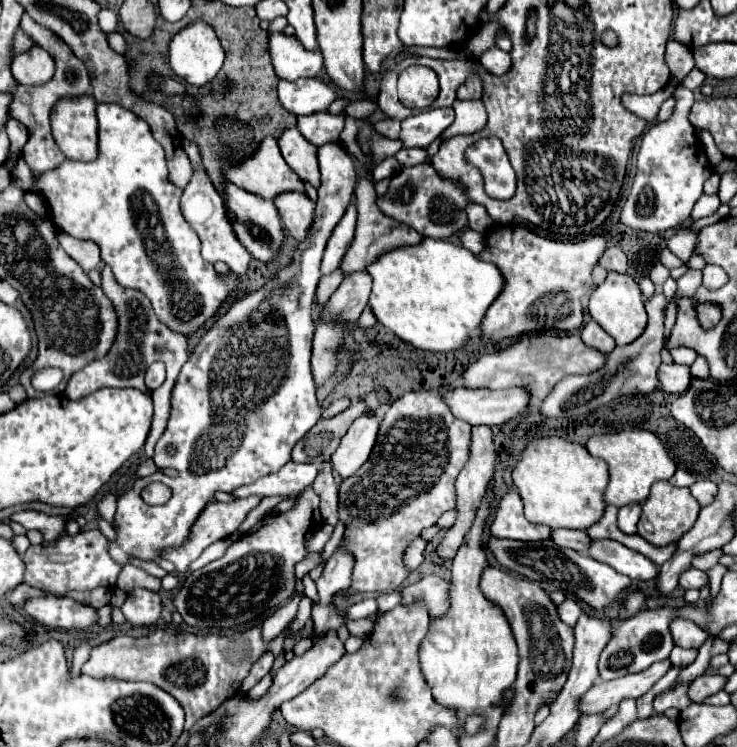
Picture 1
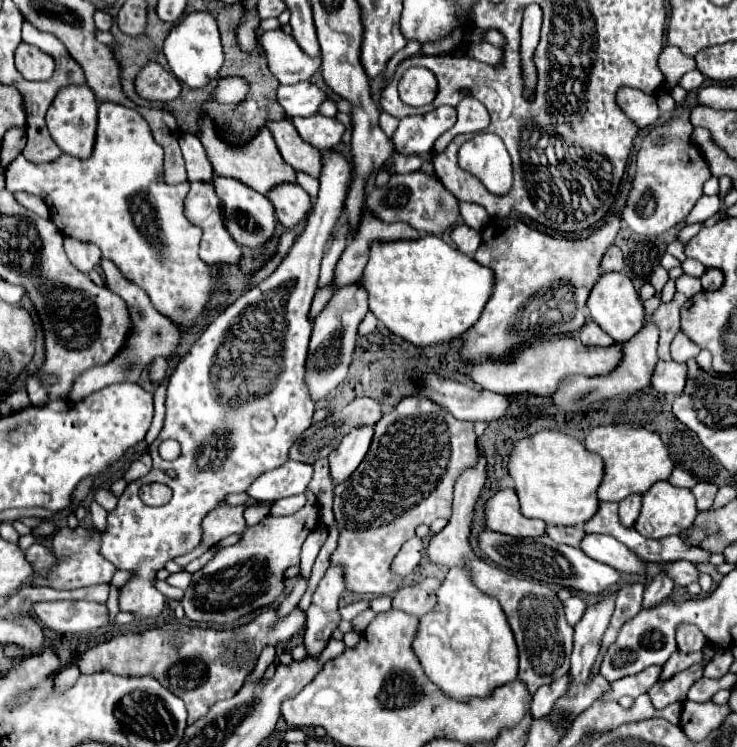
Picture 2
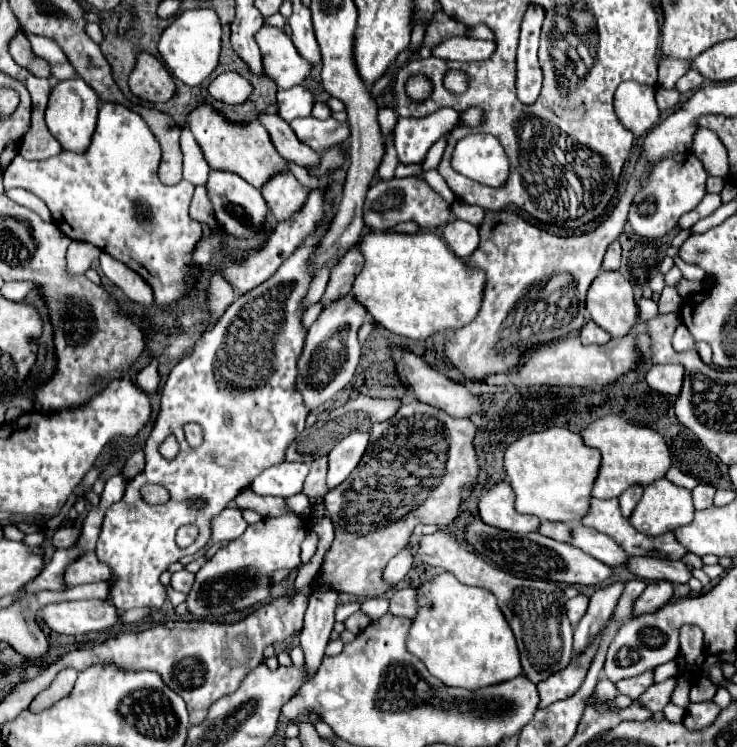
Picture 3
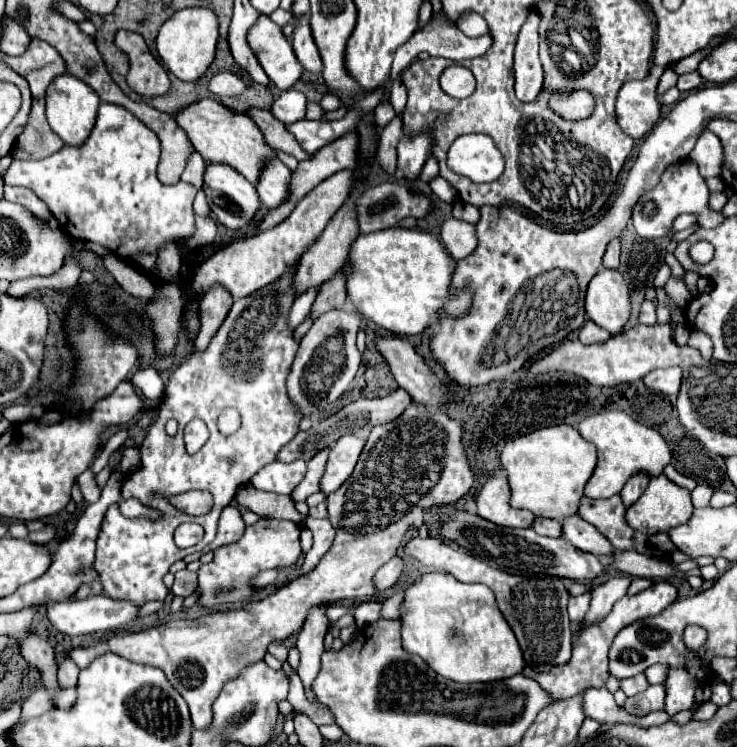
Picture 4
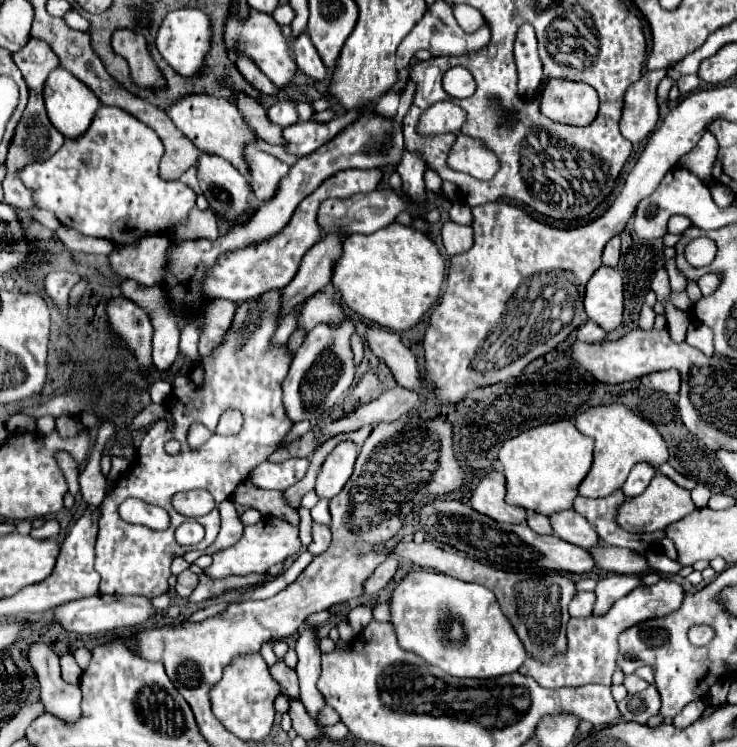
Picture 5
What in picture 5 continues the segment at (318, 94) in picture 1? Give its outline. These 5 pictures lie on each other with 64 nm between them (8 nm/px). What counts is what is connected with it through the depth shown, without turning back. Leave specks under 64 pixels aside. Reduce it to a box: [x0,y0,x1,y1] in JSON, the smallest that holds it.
[268,98,298,126]

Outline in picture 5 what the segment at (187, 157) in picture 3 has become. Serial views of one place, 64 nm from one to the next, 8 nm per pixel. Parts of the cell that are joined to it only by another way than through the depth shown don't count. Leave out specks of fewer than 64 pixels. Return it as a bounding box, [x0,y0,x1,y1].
[180,164,200,194]

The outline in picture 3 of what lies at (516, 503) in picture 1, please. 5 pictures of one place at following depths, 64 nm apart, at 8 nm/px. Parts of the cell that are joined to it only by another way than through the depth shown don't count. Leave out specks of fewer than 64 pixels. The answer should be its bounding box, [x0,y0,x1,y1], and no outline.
[480,482,540,532]

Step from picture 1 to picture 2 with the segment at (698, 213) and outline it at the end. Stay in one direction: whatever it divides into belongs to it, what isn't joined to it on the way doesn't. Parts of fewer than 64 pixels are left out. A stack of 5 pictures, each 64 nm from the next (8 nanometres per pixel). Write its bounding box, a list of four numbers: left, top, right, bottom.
[686,194,721,224]

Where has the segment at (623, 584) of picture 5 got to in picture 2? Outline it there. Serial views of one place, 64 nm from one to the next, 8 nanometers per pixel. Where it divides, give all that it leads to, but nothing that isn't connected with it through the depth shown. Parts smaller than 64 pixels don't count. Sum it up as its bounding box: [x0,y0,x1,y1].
[550,594,616,728]

